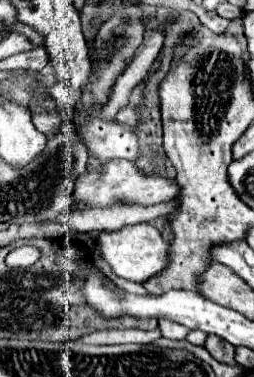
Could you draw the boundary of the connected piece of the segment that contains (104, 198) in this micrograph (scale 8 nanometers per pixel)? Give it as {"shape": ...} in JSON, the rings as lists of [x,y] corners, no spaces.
{"shape":[[[128,160],[104,162],[104,168],[102,168],[100,176],[96,176],[96,172],[86,172],[76,182],[76,188],[74,188],[76,200],[80,200],[82,204],[88,204],[92,208],[116,204],[116,198],[126,198],[132,204],[148,206],[148,204],[170,202],[178,194],[180,194],[180,184],[176,180],[170,180],[170,178],[164,178],[164,176],[148,176],[134,162],[128,162]]]}

